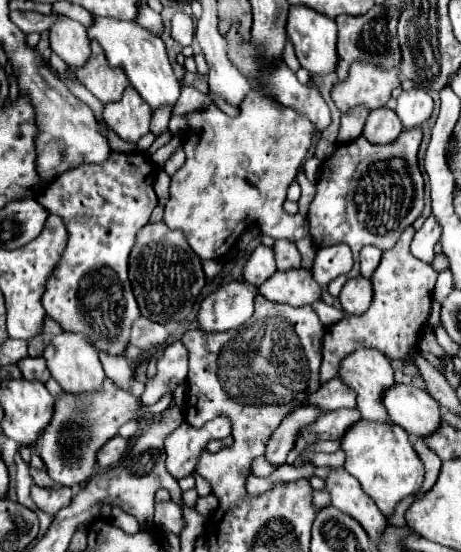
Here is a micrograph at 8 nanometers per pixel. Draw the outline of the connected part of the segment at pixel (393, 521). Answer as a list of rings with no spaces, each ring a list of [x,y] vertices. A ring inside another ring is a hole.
[[[419,494],[418,496],[411,495],[400,501],[400,503],[398,503],[398,505],[396,506],[394,513],[390,515],[390,517],[386,517],[388,525],[394,525],[398,527],[406,525],[404,519],[405,512],[411,506],[411,504],[416,500],[416,498],[419,497],[420,495],[422,494]]]

